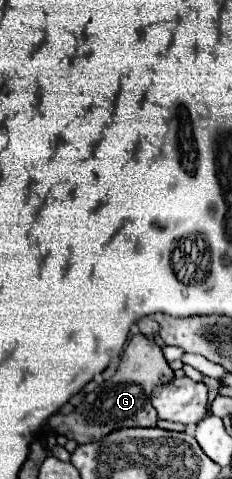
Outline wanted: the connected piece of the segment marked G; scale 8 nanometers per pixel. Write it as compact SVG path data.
M136 334L130 338L128 346L124 348L122 362L120 362L116 374L110 380L102 382L100 386L84 388L84 392L86 392L84 400L66 416L54 414L48 420L48 428L78 444L98 442L118 428L136 428L136 426L152 428L152 426L156 426L158 418L156 418L154 406L148 400L150 392L154 386L166 384L172 378L174 378L174 372L170 370L166 358L162 354L162 348L154 340L150 340L142 334Z

